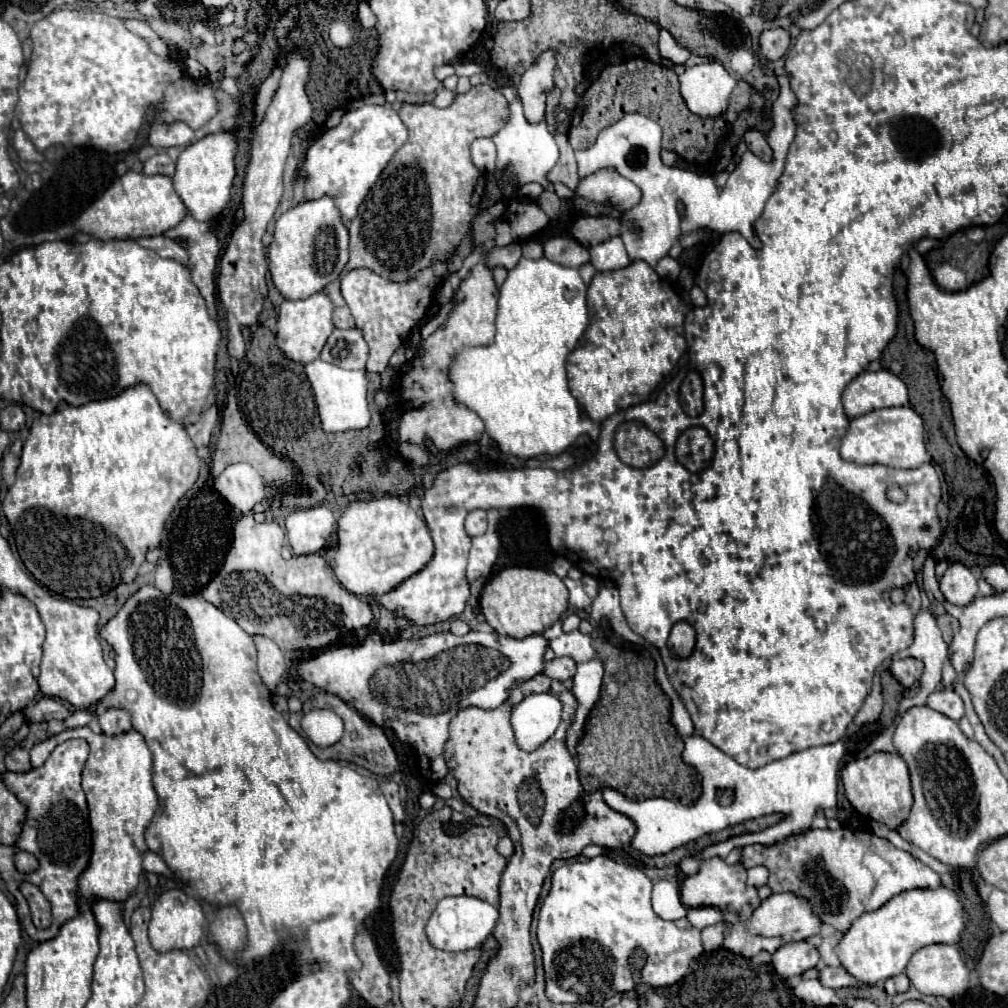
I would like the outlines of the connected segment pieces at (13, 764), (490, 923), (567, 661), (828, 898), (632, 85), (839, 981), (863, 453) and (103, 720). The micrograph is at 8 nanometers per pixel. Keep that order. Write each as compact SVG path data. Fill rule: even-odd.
M14 749L8 757L6 757L6 769L12 773L28 773L32 769L30 765L30 755L24 749Z
M444 897L426 925L426 937L434 949L440 951L466 951L480 947L482 941L492 933L498 921L498 909L476 897Z
M560 657L560 659L554 659L554 661L546 661L544 673L552 679L558 679L558 681L572 679L574 673L576 673L576 661L572 657Z
M846 827L836 831L808 829L772 845L746 845L740 863L744 867L766 865L770 871L768 887L774 893L792 891L798 897L812 901L820 919L842 933L850 929L854 919L868 911L880 909L902 891L938 889L942 885L940 875L922 861L914 859L908 851L894 847L888 839L880 839L870 831ZM866 851L878 853L888 865L862 865Z
M632 59L622 65L606 67L600 73L600 77L580 97L580 103L574 109L572 127L568 133L570 145L574 149L584 149L592 145L600 129L616 123L618 119L622 119L622 115L628 115L628 113L642 113L646 117L652 117L664 131L664 137L662 137L664 149L670 149L696 165L708 161L714 155L716 143L728 127L726 123L718 123L718 119L714 121L714 119L698 117L698 123L696 123L696 115L692 115L692 111L686 107L680 95L678 75L670 67L662 67L646 59Z
M824 967L818 971L818 979L824 987L830 987L830 989L856 985L856 979L852 975L848 975L844 967Z
M888 407L876 409L852 419L848 433L842 439L840 457L860 465L886 465L894 469L914 469L930 461L924 445L924 423L912 407Z
M106 709L100 713L98 721L104 735L122 735L132 731L130 715L124 709Z

